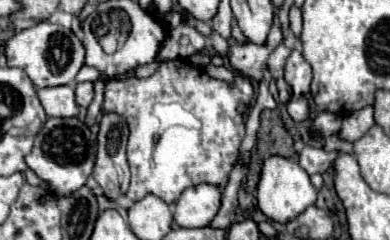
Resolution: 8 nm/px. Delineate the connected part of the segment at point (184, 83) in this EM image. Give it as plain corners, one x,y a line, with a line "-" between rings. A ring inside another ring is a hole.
164,60
164,62
160,62
158,70
156,70
152,76
148,76
148,78
136,78
136,76
132,76
132,78
126,78
126,80
110,80
110,82
106,84
106,88
104,88
102,112
106,112
106,114
114,112
114,114
122,116
122,118
126,120
128,128
130,128
130,136
128,136
128,164
130,164
130,170
132,170
132,182
130,182
130,188
128,188
126,196
128,196
130,200
140,200
140,198
144,198
146,194
154,194
154,196
162,198
166,204
174,204
174,202
178,200
178,196
180,196
186,188
190,188
190,186
198,186
198,184
206,182
206,184
212,184
212,186
222,188
222,186
228,182
230,168
232,168
232,164
234,164
236,158
238,158
238,148
240,148
240,142
242,142
242,138
244,138
244,134
246,134
246,132
244,132
244,116
238,114
236,108
238,108
240,102
244,102
246,106
250,106
252,98
254,98
254,86
252,86
250,80
246,80
244,76
236,74
236,84
234,84
234,88
230,88
226,82
220,82
220,80
210,78
204,70
192,66
188,60

